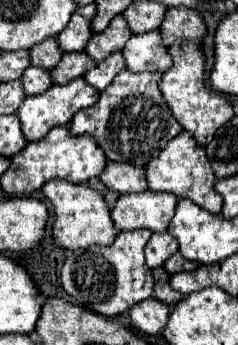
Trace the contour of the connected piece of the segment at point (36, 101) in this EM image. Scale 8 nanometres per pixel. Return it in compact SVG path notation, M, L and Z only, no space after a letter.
M76 78L64 86L50 86L46 92L36 94L36 96L26 96L18 108L18 118L22 124L24 138L28 142L36 142L44 138L54 126L66 126L78 110L92 106L96 98L98 98L98 90L86 84L82 78Z

